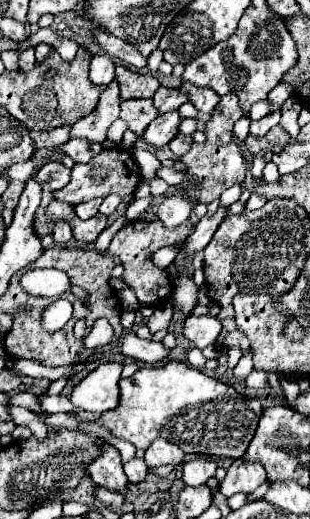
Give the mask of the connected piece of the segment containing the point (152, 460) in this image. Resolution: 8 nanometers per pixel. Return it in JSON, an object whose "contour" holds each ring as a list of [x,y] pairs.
{"contour":[[[157,439],[151,443],[151,447],[145,451],[145,463],[147,467],[157,467],[157,465],[171,465],[171,463],[183,463],[185,453],[171,441]]]}

